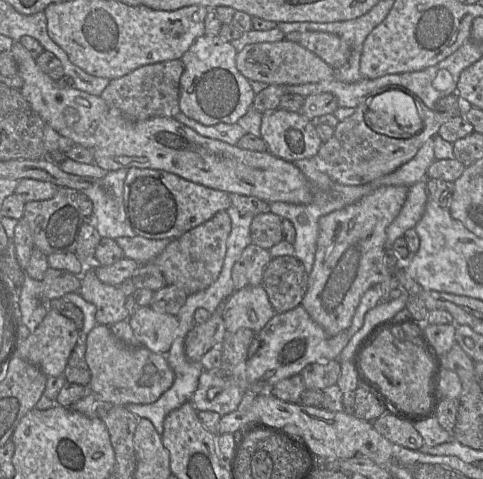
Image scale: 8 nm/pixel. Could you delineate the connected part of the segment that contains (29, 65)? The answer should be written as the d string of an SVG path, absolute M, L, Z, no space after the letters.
M19 42L13 44L11 55L17 64L17 75L23 81L20 92L32 109L39 114L46 125L60 135L71 139L75 145L91 149L95 164L108 172L129 168L164 170L208 188L255 196L268 203L280 201L307 204L314 199L316 189L293 162L280 159L269 152L245 150L237 145L201 136L172 117L155 117L143 121L128 120L116 109L110 107L100 96L94 96L76 88L60 87L39 68L31 53Z

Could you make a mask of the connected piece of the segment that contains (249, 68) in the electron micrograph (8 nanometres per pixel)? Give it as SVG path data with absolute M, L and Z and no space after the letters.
M287 39L277 42L259 42L237 51L235 58L239 72L249 81L265 85L300 85L336 78L336 70L307 48Z

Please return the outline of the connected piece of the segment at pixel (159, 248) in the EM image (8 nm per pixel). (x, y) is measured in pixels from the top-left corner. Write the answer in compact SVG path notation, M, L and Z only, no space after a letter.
M141 236L120 237L115 239L123 250L124 257L139 265L152 262L168 246L172 239L148 239Z

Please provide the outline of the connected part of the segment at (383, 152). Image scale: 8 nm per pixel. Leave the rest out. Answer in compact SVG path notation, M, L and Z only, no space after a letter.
M384 88L372 95L368 95L365 98L365 102L355 108L356 110L351 116L339 121L334 127L333 136L320 146L316 156L327 165L326 173L335 183L349 186L363 185L391 174L410 161L422 145L438 133L443 123L457 115L462 115L461 112L438 112L431 110L419 97L411 94L423 122L421 131L408 139L393 138L377 133L365 122L368 99L388 89L390 88Z

